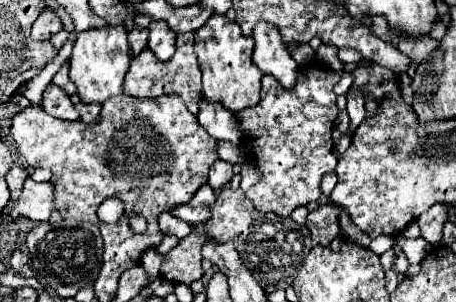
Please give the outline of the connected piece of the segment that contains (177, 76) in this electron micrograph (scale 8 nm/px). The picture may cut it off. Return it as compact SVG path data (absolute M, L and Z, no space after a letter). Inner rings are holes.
M193 32L177 36L177 52L169 60L169 64L167 62L161 64L149 48L145 48L141 54L133 56L131 66L129 66L125 80L123 80L123 92L129 96L137 96L137 98L157 98L163 94L177 94L183 98L187 108L193 114L197 114L199 100L203 96L201 96L201 70L197 64L197 56L193 52Z

